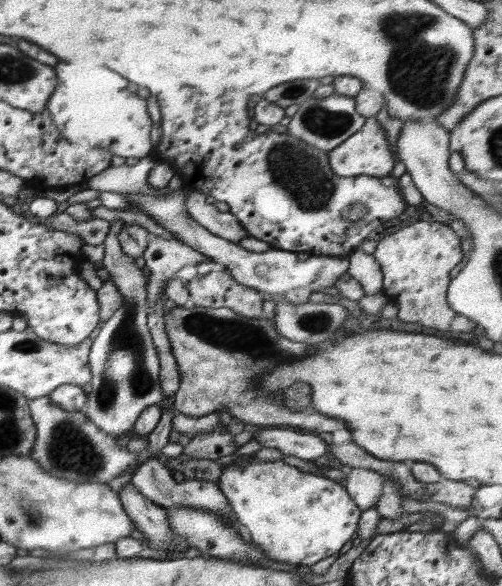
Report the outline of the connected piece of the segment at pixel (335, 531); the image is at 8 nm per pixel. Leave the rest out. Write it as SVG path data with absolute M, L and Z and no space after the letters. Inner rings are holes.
M281 460L223 462L218 488L249 538L263 549L268 559L309 567L340 553L358 528L361 510L344 486L329 477L303 472Z

